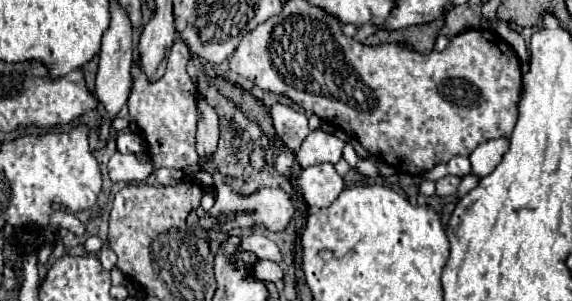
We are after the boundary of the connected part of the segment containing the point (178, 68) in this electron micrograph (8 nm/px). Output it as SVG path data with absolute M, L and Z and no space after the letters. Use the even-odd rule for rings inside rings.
M176 40L172 46L172 54L168 58L166 74L160 78L160 82L150 84L140 70L138 62L132 64L132 76L134 86L132 94L128 98L128 110L132 120L142 130L142 136L148 144L148 154L154 162L154 168L176 168L182 170L194 162L198 162L198 154L194 148L196 142L196 96L198 96L198 84L188 76L186 64L190 60L188 48L184 42Z

